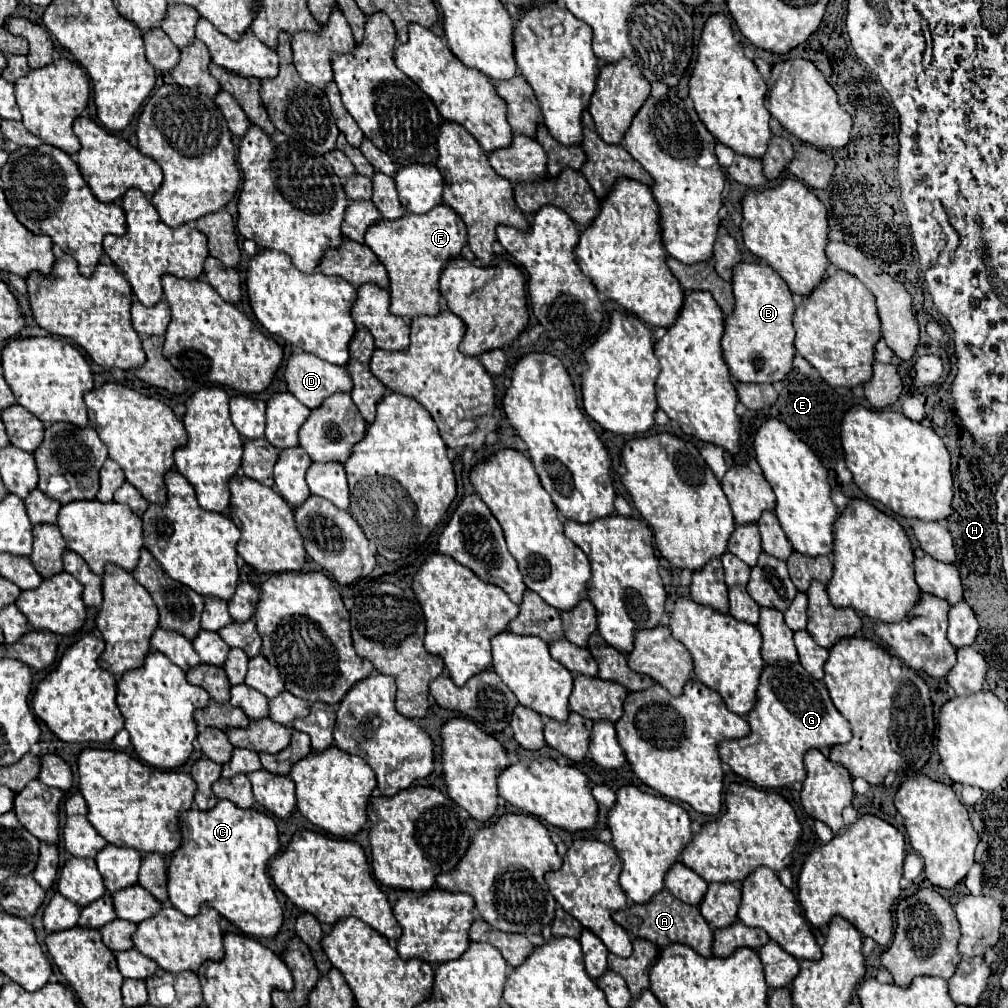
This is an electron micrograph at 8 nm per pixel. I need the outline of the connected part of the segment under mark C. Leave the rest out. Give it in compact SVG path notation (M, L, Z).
M229 800L209 810L189 810L181 816L183 844L169 860L169 900L185 916L197 916L201 904L215 908L243 934L273 938L281 930L283 910L267 874L269 862L279 854L279 834L271 816L243 810Z

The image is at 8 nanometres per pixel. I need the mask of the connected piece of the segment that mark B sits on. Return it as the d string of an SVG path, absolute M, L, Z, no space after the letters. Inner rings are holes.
M741 262L733 268L735 310L725 320L725 336L721 340L725 362L739 382L773 384L781 382L793 370L795 302L789 286L767 264Z

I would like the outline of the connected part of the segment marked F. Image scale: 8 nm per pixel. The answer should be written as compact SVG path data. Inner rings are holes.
M439 204L439 208L433 208L431 212L419 216L419 214L407 214L399 220L379 220L379 224L373 224L367 230L365 244L377 254L377 258L383 262L383 266L389 272L391 278L391 312L401 318L417 318L417 316L437 316L441 312L441 294L439 294L439 278L445 270L449 260L455 260L461 256L461 248L467 244L467 230L463 220L447 206Z

